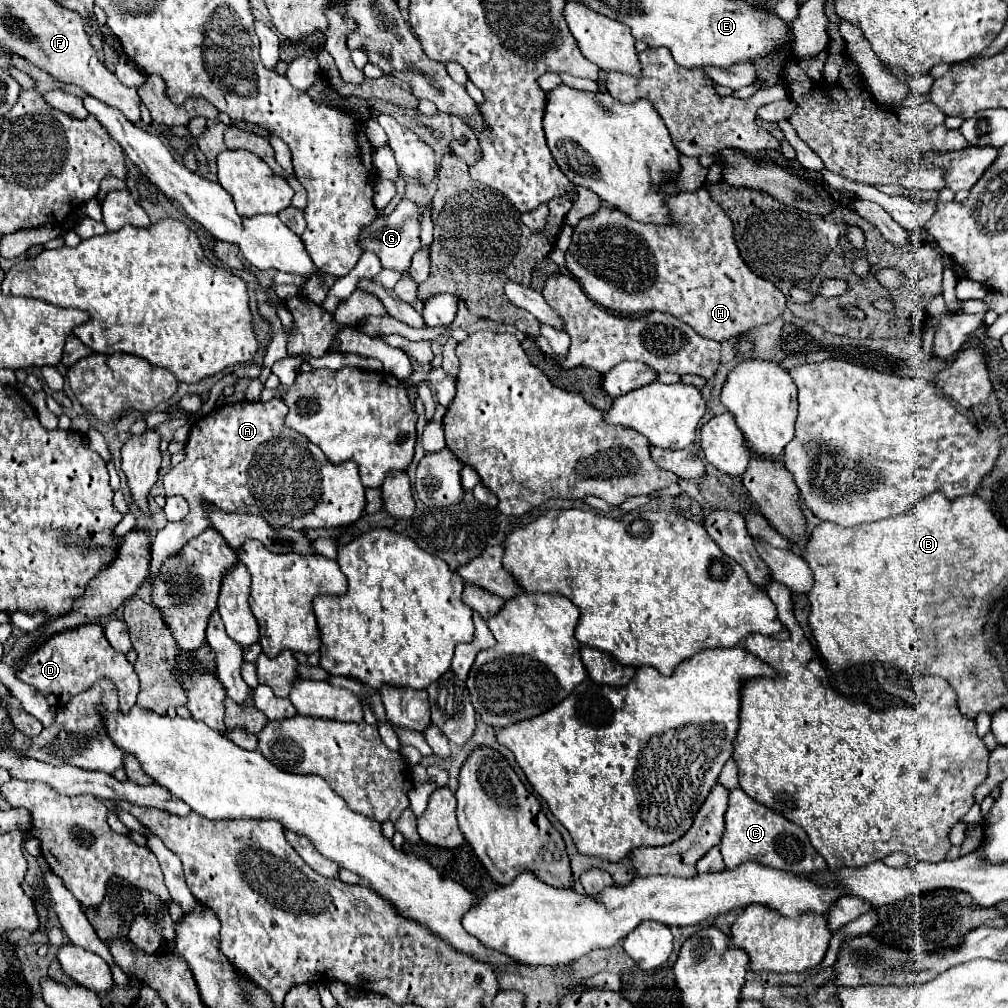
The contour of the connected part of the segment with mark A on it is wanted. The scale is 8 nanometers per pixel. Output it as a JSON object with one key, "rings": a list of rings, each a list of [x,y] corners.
{"rings":[[[280,397],[266,403],[242,401],[218,407],[192,425],[184,461],[162,479],[168,495],[182,495],[190,503],[190,513],[180,523],[168,523],[154,537],[150,579],[168,557],[176,557],[192,537],[206,529],[202,503],[212,503],[228,513],[264,517],[272,529],[288,523],[298,531],[342,527],[362,517],[366,497],[358,465],[354,461],[332,465],[314,443],[284,425],[286,413],[288,407]]]}

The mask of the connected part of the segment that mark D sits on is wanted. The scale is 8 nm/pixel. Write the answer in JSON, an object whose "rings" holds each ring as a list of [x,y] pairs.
{"rings":[[[86,623],[68,631],[60,631],[46,639],[34,653],[30,653],[20,669],[14,673],[22,683],[32,685],[38,693],[46,697],[50,707],[64,707],[70,697],[90,689],[100,677],[108,677],[114,681],[118,691],[120,709],[128,713],[132,705],[136,705],[138,695],[138,677],[134,665],[128,663],[124,653],[112,649],[108,639],[104,637],[104,627],[100,623]]]}

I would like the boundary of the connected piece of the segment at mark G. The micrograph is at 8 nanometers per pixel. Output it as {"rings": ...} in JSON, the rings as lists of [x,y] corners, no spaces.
{"rings":[[[406,197],[398,203],[398,207],[386,215],[374,219],[372,225],[364,227],[360,231],[360,247],[362,251],[372,251],[380,257],[380,263],[384,269],[392,269],[398,273],[406,273],[408,265],[412,263],[412,257],[416,251],[420,251],[420,221],[418,221],[418,205],[408,201]]]}

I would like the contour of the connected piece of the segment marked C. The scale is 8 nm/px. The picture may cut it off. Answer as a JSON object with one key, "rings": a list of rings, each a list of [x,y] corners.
{"rings":[[[740,787],[730,791],[728,811],[726,811],[726,831],[722,835],[720,851],[728,869],[736,869],[744,861],[754,861],[766,867],[774,867],[780,871],[790,871],[798,875],[820,873],[826,871],[826,861],[820,853],[810,845],[808,835],[782,815],[774,813],[766,805],[748,797]]]}

